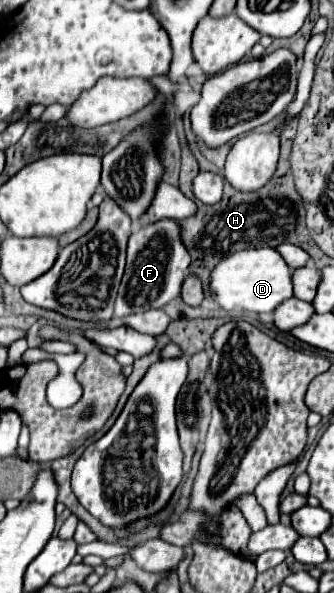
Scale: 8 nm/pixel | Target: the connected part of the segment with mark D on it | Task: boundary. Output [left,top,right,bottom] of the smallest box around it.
[211,247,293,313]

